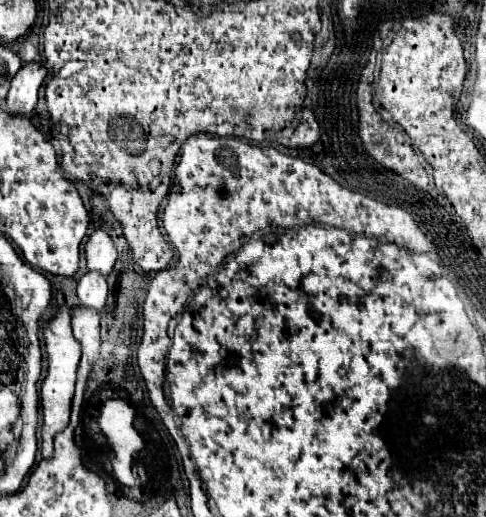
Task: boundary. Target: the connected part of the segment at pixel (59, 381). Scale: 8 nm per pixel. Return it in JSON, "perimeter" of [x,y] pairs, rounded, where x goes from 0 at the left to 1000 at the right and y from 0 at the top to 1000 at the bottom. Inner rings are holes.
{"perimeter":[[[126,596],[113,615],[105,615],[93,634],[93,669],[97,669],[97,727],[84,743],[84,797],[88,797],[88,828],[84,828],[84,874],[88,886],[105,886],[109,878],[109,843],[126,836],[146,801],[146,778],[154,758],[154,735],[158,735],[158,708],[167,692],[167,669],[154,658],[146,642],[146,607],[138,596]]]}

